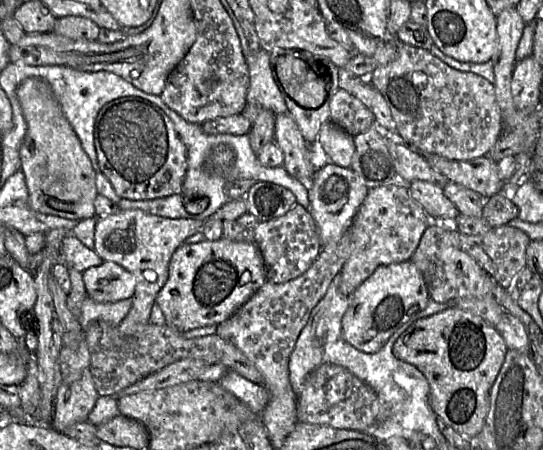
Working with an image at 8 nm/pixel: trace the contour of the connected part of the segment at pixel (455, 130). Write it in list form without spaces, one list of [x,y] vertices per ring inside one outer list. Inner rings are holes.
[[[398,41],[396,57],[390,63],[376,68],[366,78],[386,100],[396,123],[398,139],[420,153],[437,154],[459,161],[487,156],[503,132],[494,85],[477,74],[448,66],[427,49]]]

